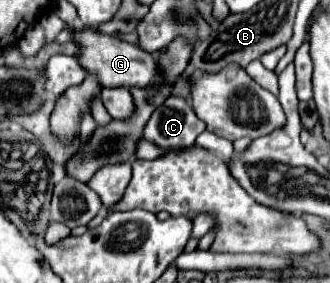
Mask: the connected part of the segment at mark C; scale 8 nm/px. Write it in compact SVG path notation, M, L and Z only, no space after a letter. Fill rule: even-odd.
M170 96L162 106L154 110L154 116L146 122L144 138L158 148L186 148L194 146L196 136L206 130L206 124L192 112L190 102L178 96Z

